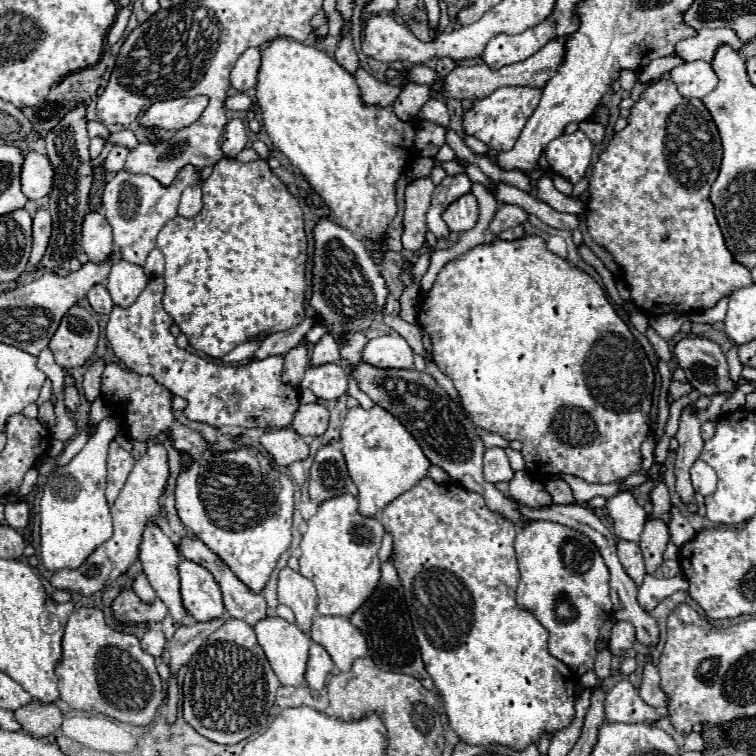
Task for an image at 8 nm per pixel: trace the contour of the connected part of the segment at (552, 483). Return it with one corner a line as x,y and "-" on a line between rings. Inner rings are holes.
554,478
554,480
548,480
544,486
552,494
552,500
556,504
574,504
576,502
574,500
574,494
572,494
572,488
564,480

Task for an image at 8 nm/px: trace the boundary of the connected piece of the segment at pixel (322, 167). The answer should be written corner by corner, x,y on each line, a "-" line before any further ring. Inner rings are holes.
276,38
262,50
262,66
258,72
256,100
262,110
264,128
272,144
296,166
334,214
334,222
348,228
360,238
378,240
386,234
394,220
396,208
396,180
418,156
414,147
414,122
400,120
392,106
372,106
362,102
360,88
354,76
342,68
334,58
326,56
314,44
306,46
290,38

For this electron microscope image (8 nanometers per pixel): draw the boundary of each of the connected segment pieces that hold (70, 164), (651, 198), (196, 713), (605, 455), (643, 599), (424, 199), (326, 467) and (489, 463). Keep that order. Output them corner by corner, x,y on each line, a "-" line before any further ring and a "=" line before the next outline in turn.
78,106
70,114
66,114
56,128
50,130
46,138
46,150
48,158
54,168
54,184
50,192
50,214
52,214
52,238
46,250
46,256
42,258
42,268
60,268
68,260
72,260
78,252
80,244
80,230
84,216
88,214
88,194
92,186
92,166
90,166
90,154
88,154
88,132
86,132
86,110
84,106
=
654,80
650,84
646,84
644,92
640,94
638,102
632,106
630,116
628,116
628,126
620,132
616,132
612,136
612,140
608,142
606,150
600,154
598,162
594,164
590,178
588,178
588,192
590,192
590,200
586,206
586,224
588,224
588,232
592,236
592,240
600,246
604,246
614,262
622,268
624,272
624,280
628,284
632,302
638,310
642,310
648,316
662,316
662,314
670,314
670,312
678,312
678,314
688,314
694,310
708,310
714,308
724,296
730,296
732,292
750,286
752,278
750,278
750,270
736,262
732,252
726,248
724,242
724,234
718,226
716,214
714,214
714,206
710,202
710,186
714,184
718,170
720,170
720,162
722,162
722,144
720,144
720,134
718,128
710,116
710,112
706,110
704,102
698,98
684,98
680,96
680,92
676,90
676,84
672,80
=
228,618
210,634
192,656
184,676
184,718
204,738
218,744
238,744
268,724
274,694
280,682
266,660
254,628
244,620
=
549,234
548,242
541,236
524,236
520,240
504,242
496,240
492,244
474,246
464,254
464,258
456,258
448,262
438,274
432,290
426,294
424,302
418,310
418,324
428,332
432,340
432,358
436,366
454,382
460,392
460,400
468,416
478,428
500,434
504,440
520,440
522,456
526,462
526,472
538,482
548,480
554,474
570,474
582,478
590,484
608,484
608,482
624,482
630,474
640,472
642,454
640,446
650,434
650,408
652,408
652,392
654,392
654,366
642,350
640,342
632,336
630,326
618,316
612,308
600,284
582,272
568,260
568,244
562,236
=
680,572
674,578
656,578
646,574
642,586
638,588
638,604
650,612
654,610
664,598
668,598
670,594
678,592
678,590
688,590
688,580
686,576
=
418,178
406,186
406,212
404,212
404,250
418,250
426,242
426,212
434,184
430,178
=
326,444
314,456
310,470
310,500
322,504
342,494
358,494
352,478
348,476
344,456
338,448
=
500,447
490,448
484,454
484,478
492,484
510,482
514,478
514,470
510,468
510,460

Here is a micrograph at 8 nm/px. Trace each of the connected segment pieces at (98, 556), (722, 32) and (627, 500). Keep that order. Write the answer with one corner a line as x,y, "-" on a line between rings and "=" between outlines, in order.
154,442
148,446
146,454
136,462
136,466
132,468
122,492
118,494
116,502
112,504
110,512
112,512
112,520
114,520
114,536
104,542
102,546
98,546
88,558
86,562
76,568
76,570
60,570
52,576
50,584
54,588
60,590
74,590
78,594
84,596
92,596
100,590
104,590
106,586
110,586
118,576
122,576
138,558
140,552
140,542
142,542
142,532
146,528
148,522
158,524
158,518
162,514
162,494
166,488
166,480
168,480
170,468
168,468
168,452
164,448
162,442
=
732,28
700,30
696,38
688,38
688,40
684,40
684,42
678,42
676,54
678,54
680,58
684,58
686,62
692,62
692,60
712,62
716,50
718,50
722,44
728,44
728,46
740,50
746,42
742,42
=
620,492
606,500
606,510
614,520
614,534
622,540
638,542
644,530
646,512
630,492

